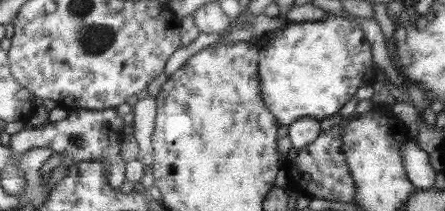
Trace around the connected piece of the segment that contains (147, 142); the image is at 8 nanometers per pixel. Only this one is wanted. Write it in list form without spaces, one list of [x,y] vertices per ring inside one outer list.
[[[148,95],[145,98],[137,100],[131,106],[131,112],[133,112],[132,136],[138,145],[136,160],[140,161],[143,165],[149,165],[153,159],[151,136],[157,112],[155,98]]]

